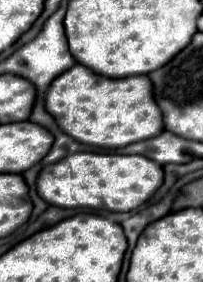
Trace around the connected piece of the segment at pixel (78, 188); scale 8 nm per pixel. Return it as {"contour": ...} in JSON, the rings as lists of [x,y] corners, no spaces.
{"contour":[[[74,153],[58,163],[46,165],[38,175],[38,195],[56,207],[64,209],[104,209],[132,211],[146,203],[164,181],[162,165],[142,155],[118,153]]]}

